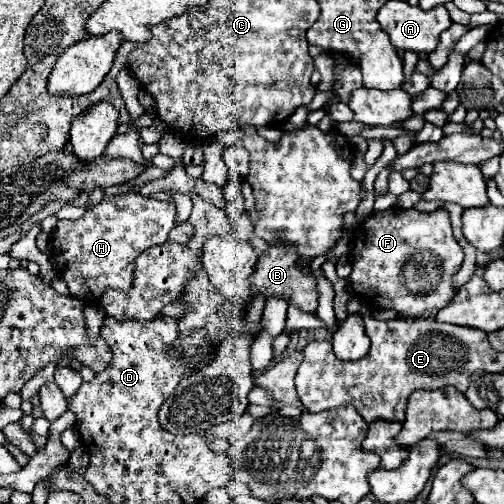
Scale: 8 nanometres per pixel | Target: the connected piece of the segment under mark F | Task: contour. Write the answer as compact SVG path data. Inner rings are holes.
M390 208L384 212L372 214L368 220L360 222L354 228L354 246L352 246L352 274L350 288L362 304L372 308L392 308L408 318L418 318L424 310L438 310L452 302L452 276L460 270L464 252L456 242L450 226L448 212L418 212L418 210L400 210Z

